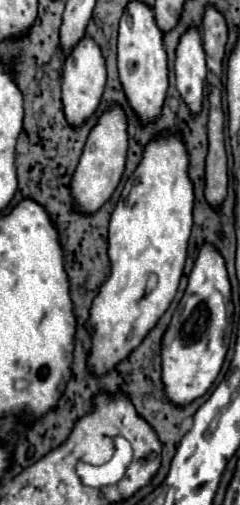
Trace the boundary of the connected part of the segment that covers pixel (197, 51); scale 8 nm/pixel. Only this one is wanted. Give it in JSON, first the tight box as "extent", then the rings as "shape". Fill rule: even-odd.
{"extent":[175,26,207,112],"shape":[[[189,26],[177,46],[175,76],[177,76],[177,90],[191,108],[191,112],[201,110],[205,74],[207,64],[205,64],[203,36],[197,26]]]}

